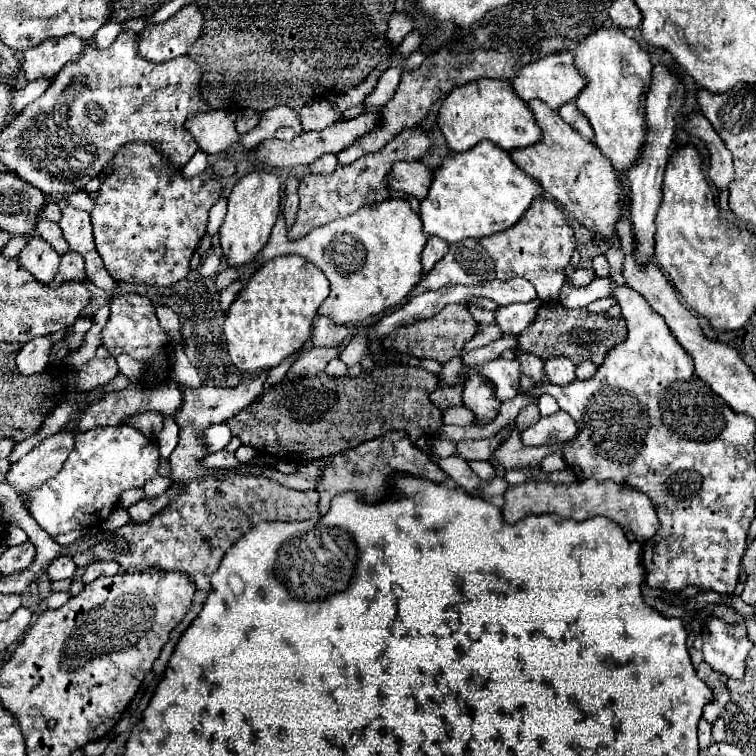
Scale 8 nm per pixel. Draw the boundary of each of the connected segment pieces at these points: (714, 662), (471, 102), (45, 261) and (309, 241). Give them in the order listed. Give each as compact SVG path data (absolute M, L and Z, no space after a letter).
M717 616L709 618L701 630L703 636L703 656L705 662L721 672L725 678L743 678L745 658L753 648L747 636L745 622L739 620L729 624Z
M481 78L477 82L453 88L439 108L437 124L443 138L447 140L449 150L453 152L465 152L481 140L491 140L507 152L513 148L531 146L537 140L541 140L539 126L535 124L535 118L529 112L527 104L521 98L517 98L513 88L509 88L507 80L495 78Z
M35 236L21 250L17 262L21 268L31 272L39 282L49 284L59 268L59 254L53 252L53 248L43 238Z
M387 198L375 206L361 206L357 212L317 226L305 238L294 242L287 238L285 219L280 214L257 260L250 265L224 269L216 278L217 290L223 291L235 279L248 282L258 268L274 257L301 254L313 260L331 282L331 294L319 306L317 314L327 316L335 324L357 324L405 302L407 294L421 280L421 252L425 242L427 236L423 234L421 218L405 198Z

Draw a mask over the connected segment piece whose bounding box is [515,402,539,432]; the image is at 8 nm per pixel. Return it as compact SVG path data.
M531 402L531 404L527 404L525 408L521 408L515 424L517 424L517 428L523 432L529 424L533 424L533 422L537 422L537 420L539 420L539 408L535 406L535 402Z

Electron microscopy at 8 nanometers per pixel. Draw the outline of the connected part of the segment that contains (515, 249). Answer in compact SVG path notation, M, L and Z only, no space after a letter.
M545 196L535 198L531 208L513 228L507 228L497 236L485 236L479 240L479 244L493 258L499 280L521 276L535 286L539 300L557 300L559 290L565 284L565 266L575 250L573 228L567 222L563 206Z

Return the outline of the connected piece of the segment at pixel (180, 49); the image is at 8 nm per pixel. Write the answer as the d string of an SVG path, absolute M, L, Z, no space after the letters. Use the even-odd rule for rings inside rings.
M195 4L183 6L165 24L147 26L139 36L139 54L153 62L173 60L187 54L189 46L199 38L203 16Z

